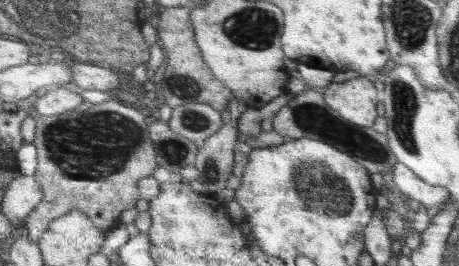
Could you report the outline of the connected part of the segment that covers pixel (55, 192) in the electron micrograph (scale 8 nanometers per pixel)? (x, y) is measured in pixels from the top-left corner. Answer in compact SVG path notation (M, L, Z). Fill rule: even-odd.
M110 99L108 102L95 104L90 106L90 108L88 108L88 106L84 106L84 108L78 107L76 110L71 110L65 112L64 114L56 116L41 115L40 118L37 119L38 132L34 142L39 148L39 170L37 178L40 185L44 187L44 200L27 219L27 229L34 242L39 242L43 239L46 232L50 230L49 228L53 222L75 211L87 213L92 218L92 221L96 222L100 228L107 232L110 228L114 228L114 226L116 226L116 222L121 220L122 212L126 212L126 210L133 208L137 209L140 200L144 196L144 194L140 191L140 183L148 179L148 176L153 176L154 170L160 167L159 151L158 148L156 148L155 141L152 140L151 137L151 115L152 109L146 105L134 102L127 103L118 99Z

